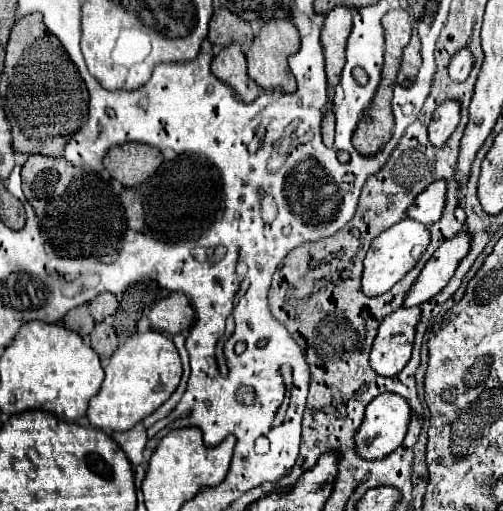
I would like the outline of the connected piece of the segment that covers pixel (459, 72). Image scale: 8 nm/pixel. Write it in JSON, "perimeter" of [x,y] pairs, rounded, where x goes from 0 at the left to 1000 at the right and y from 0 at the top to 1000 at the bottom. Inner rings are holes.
{"perimeter":[[[928,94],[913,98],[913,102],[901,110],[897,125],[893,125],[893,153],[897,153],[901,160],[920,160],[920,157],[928,157],[932,141],[936,141],[936,129],[940,129],[940,110],[932,106],[932,98],[928,98]]]}

